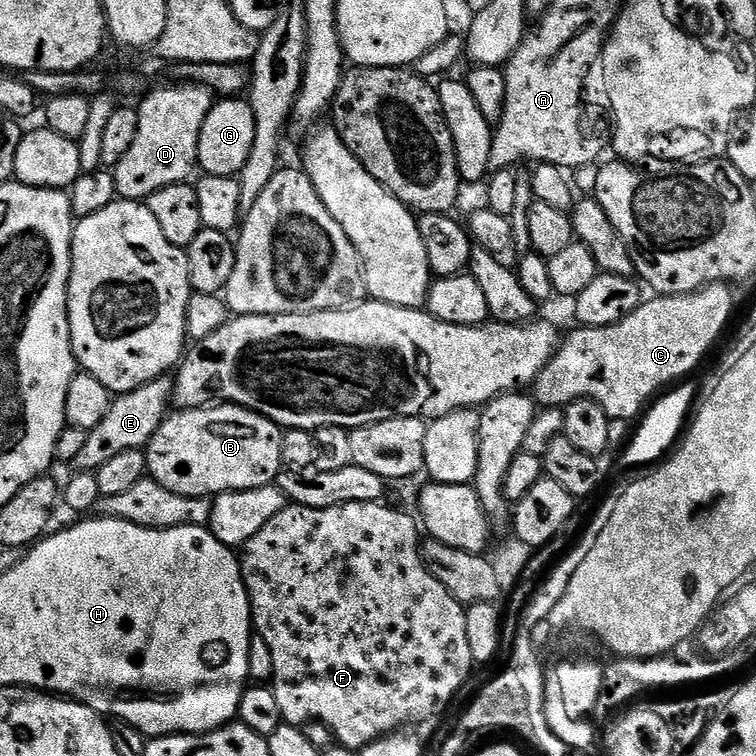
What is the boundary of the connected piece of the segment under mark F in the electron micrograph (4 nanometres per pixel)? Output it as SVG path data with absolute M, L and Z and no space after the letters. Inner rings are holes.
M350 502L349 504L330 506L329 508L311 508L310 506L289 503L277 516L270 518L270 522L266 522L266 526L262 526L262 530L258 530L258 534L254 534L254 538L250 538L250 542L244 544L242 555L239 557L240 573L248 591L248 602L252 606L252 622L255 635L261 636L266 642L266 646L270 646L270 654L274 658L274 674L272 675L270 686L276 692L278 710L282 710L282 718L285 724L304 726L307 725L307 720L321 720L336 735L335 739L339 743L345 744L348 748L361 750L388 733L416 722L412 720L424 720L427 716L432 716L435 712L442 711L459 694L460 687L467 682L468 675L471 674L472 668L474 669L474 661L470 654L470 641L466 639L466 608L465 605L458 602L458 598L454 598L454 594L450 594L450 590L446 590L446 586L442 586L442 582L438 582L438 578L434 578L434 574L430 574L430 570L424 565L421 548L422 528L418 523L417 517L415 515L407 516L406 513L399 512L396 508L391 508L388 502Z

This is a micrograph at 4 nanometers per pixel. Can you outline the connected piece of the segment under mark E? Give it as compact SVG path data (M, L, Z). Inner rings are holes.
M165 374L157 380L150 381L146 386L138 386L138 390L119 393L113 399L110 410L106 410L106 418L102 418L98 426L88 429L84 449L79 452L78 458L74 461L75 471L95 472L105 462L110 462L110 458L123 454L125 450L147 449L158 426L164 421L165 416L169 415L170 405L173 403L173 383L173 377Z

